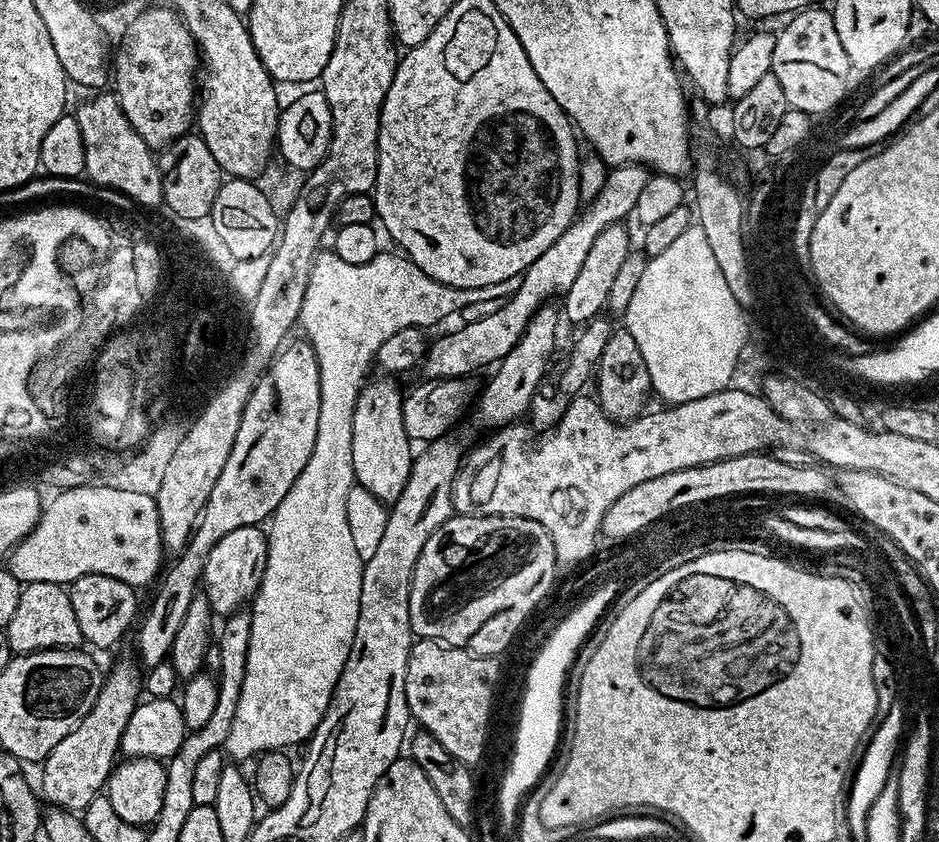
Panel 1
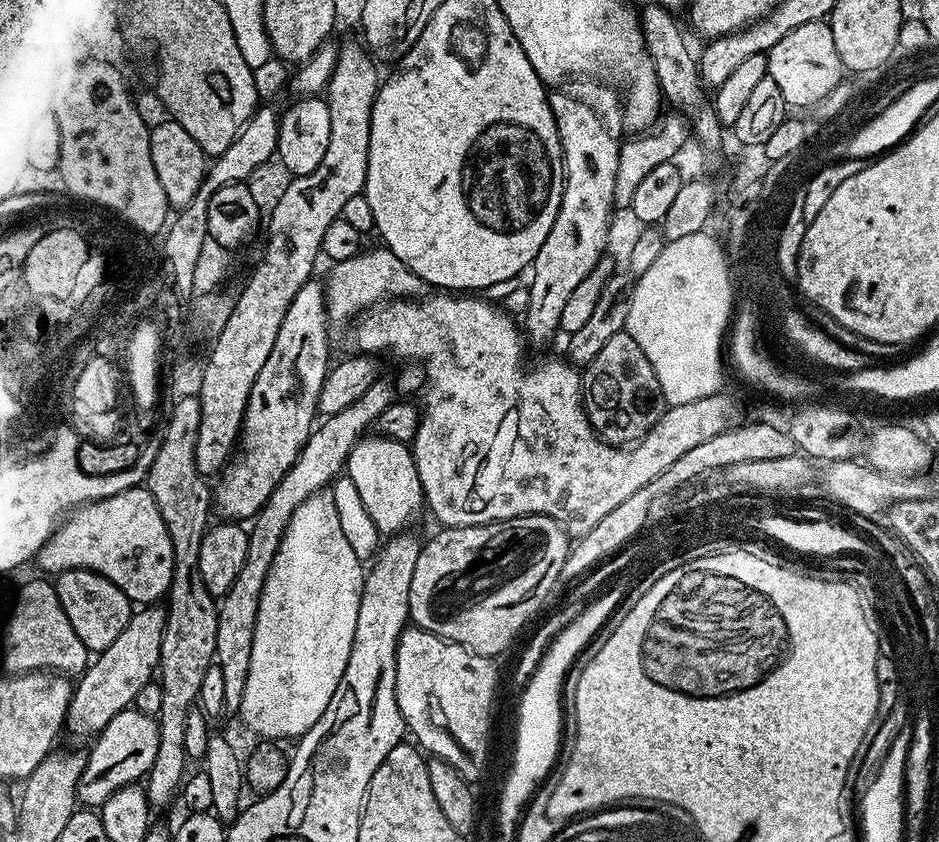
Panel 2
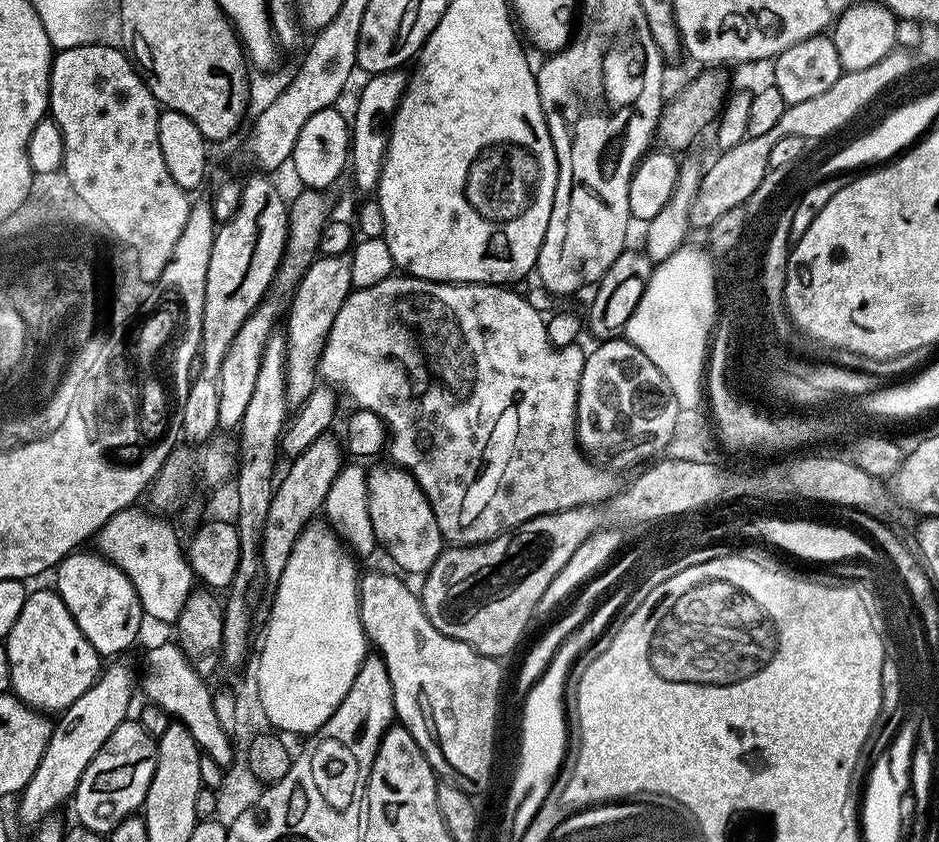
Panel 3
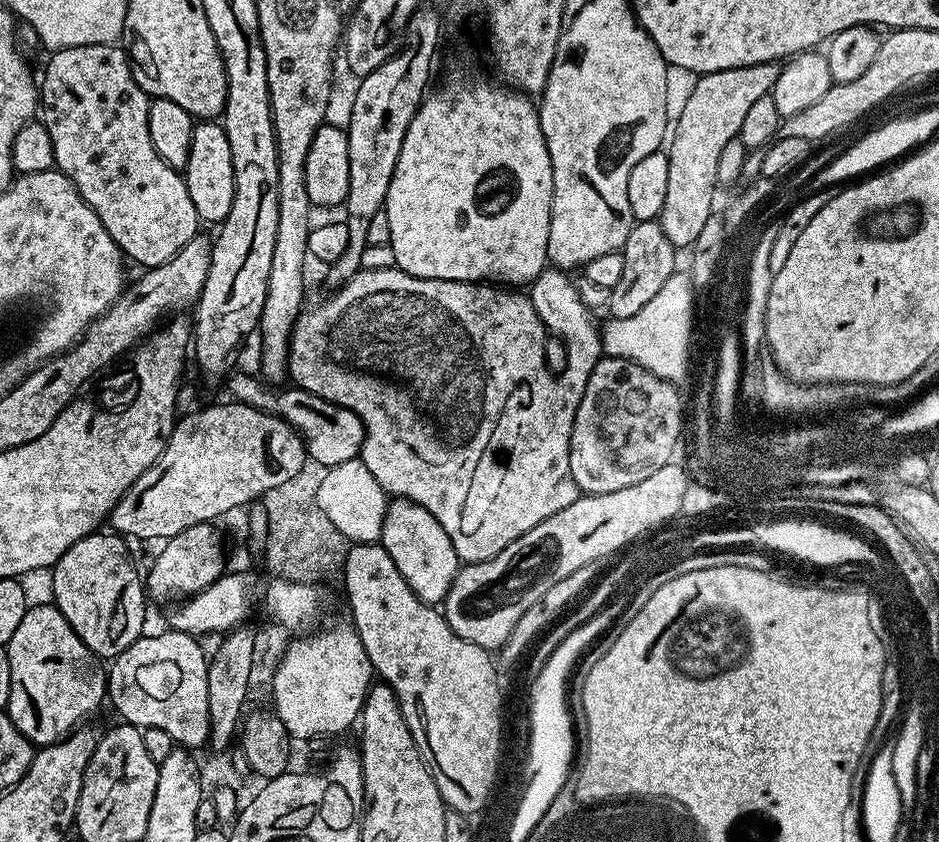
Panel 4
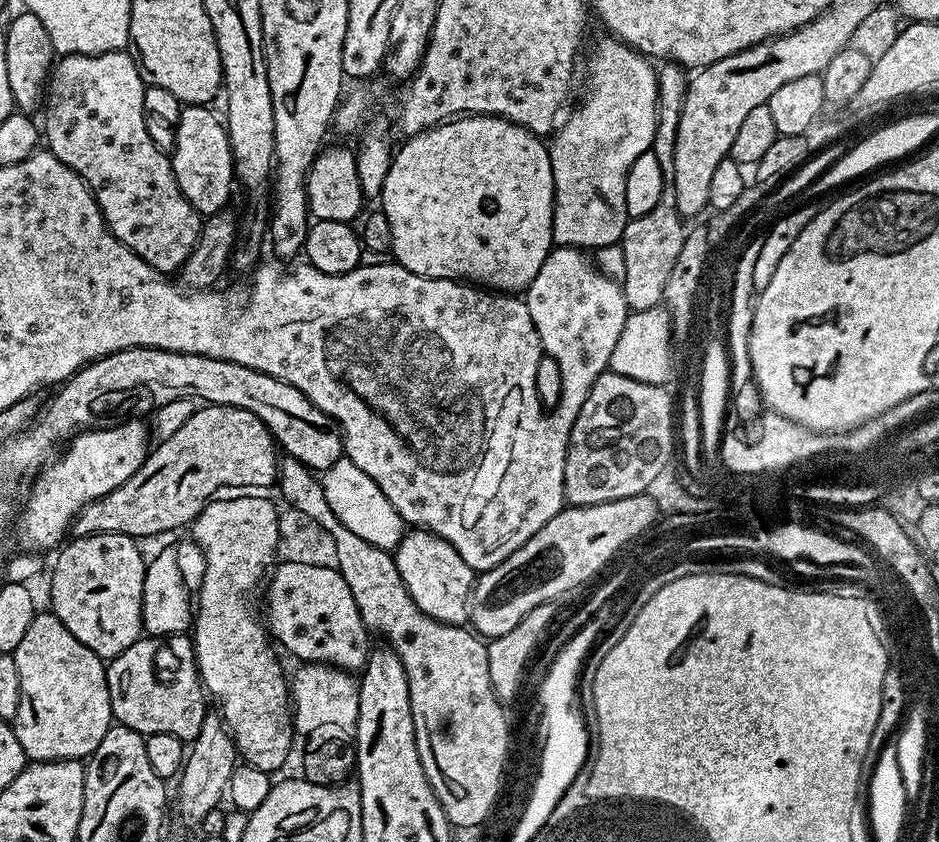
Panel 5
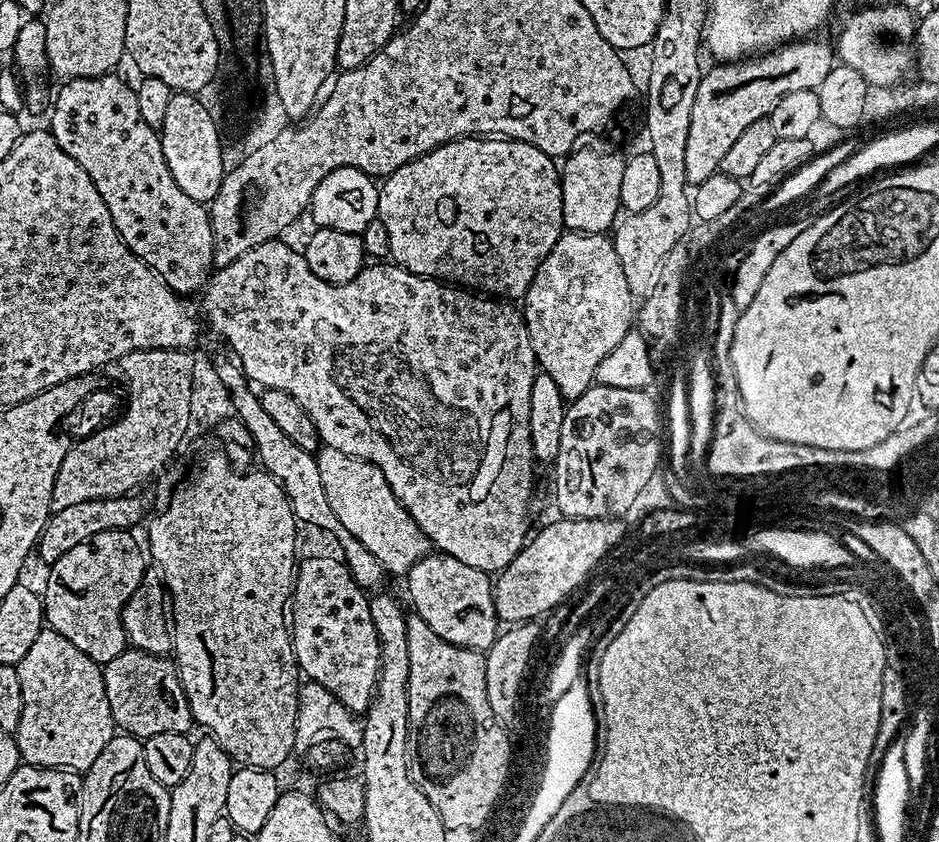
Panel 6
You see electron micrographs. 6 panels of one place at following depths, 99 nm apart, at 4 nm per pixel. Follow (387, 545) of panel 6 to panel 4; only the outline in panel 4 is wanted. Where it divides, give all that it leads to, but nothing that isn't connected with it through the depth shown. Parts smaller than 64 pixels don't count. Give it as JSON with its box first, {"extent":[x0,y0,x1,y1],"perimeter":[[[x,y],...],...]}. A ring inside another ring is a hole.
{"extent":[316,459,390,544],"perimeter":[[[360,459],[342,462],[330,468],[318,489],[316,500],[346,541],[352,544],[374,544],[379,541],[390,500],[384,488],[378,486],[378,478],[366,470]]]}

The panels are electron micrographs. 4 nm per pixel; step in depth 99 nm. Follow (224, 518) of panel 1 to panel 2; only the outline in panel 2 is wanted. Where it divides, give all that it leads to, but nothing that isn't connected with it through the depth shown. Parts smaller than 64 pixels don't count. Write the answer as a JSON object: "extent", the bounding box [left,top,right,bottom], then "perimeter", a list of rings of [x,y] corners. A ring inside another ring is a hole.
{"extent":[66,278,330,737],"perimeter":[[[313,278],[304,284],[302,290],[294,298],[290,310],[286,312],[286,318],[280,327],[280,333],[276,339],[276,351],[272,359],[266,362],[262,374],[252,387],[252,393],[248,399],[248,405],[244,411],[244,426],[242,429],[242,448],[244,453],[235,457],[231,465],[232,476],[228,476],[218,488],[218,508],[225,512],[227,519],[232,522],[251,521],[262,510],[262,506],[274,494],[274,490],[282,478],[294,466],[294,462],[300,457],[304,444],[314,431],[314,425],[318,420],[318,398],[322,390],[322,382],[328,377],[330,359],[328,360],[328,297],[326,288],[319,279]],[[144,606],[133,611],[124,627],[122,634],[110,644],[105,652],[99,653],[89,663],[83,674],[79,677],[72,695],[71,705],[68,707],[66,721],[67,735],[95,737],[104,727],[115,718],[118,713],[135,705],[139,692],[143,687],[154,680],[160,666],[160,655],[164,649],[164,631],[168,629],[168,610],[164,606]]]}

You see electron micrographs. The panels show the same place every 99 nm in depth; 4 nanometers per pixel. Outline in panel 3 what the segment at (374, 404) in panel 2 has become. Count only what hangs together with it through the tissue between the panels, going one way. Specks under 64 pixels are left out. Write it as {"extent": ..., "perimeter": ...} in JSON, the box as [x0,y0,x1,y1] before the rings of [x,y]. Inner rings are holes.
{"extent":[260,434,345,581],"perimeter":[[[325,434],[310,442],[310,446],[306,446],[306,450],[289,463],[292,465],[289,466],[288,473],[285,476],[283,473],[279,477],[270,502],[270,514],[266,514],[266,522],[262,530],[260,557],[265,581],[279,580],[282,572],[286,570],[286,562],[297,540],[304,529],[317,517],[316,512],[318,514],[323,509],[326,494],[330,494],[330,486],[334,483],[334,478],[338,478],[340,469],[345,463],[341,441],[337,437],[335,440],[332,434]]]}

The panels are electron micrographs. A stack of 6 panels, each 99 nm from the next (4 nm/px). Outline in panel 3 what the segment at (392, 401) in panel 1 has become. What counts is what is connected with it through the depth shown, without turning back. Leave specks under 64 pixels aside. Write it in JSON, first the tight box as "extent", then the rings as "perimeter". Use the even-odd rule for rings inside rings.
{"extent":[368,462,446,574],"perimeter":[[[391,462],[380,464],[368,472],[370,523],[374,525],[376,543],[401,568],[399,571],[427,574],[446,547],[444,536],[434,518],[434,510],[426,494],[408,469]]]}

